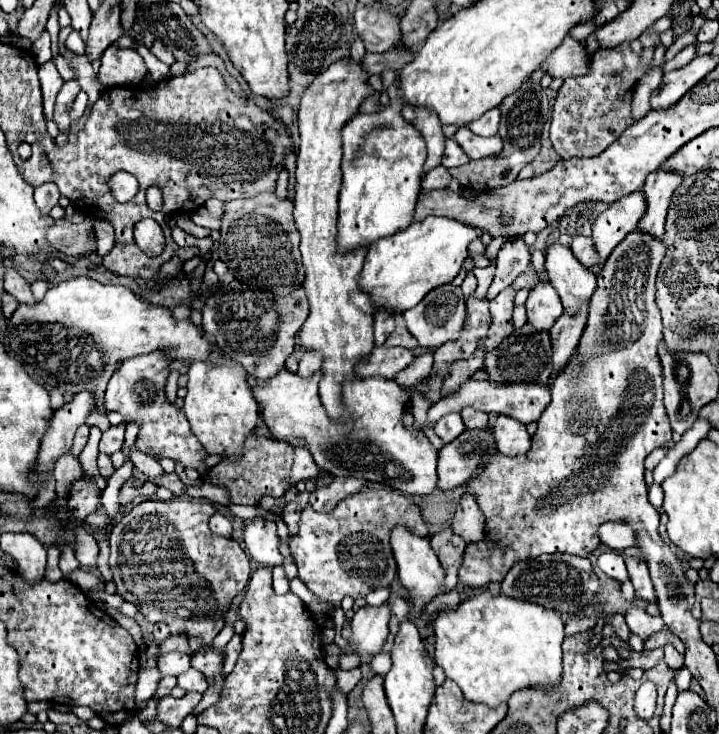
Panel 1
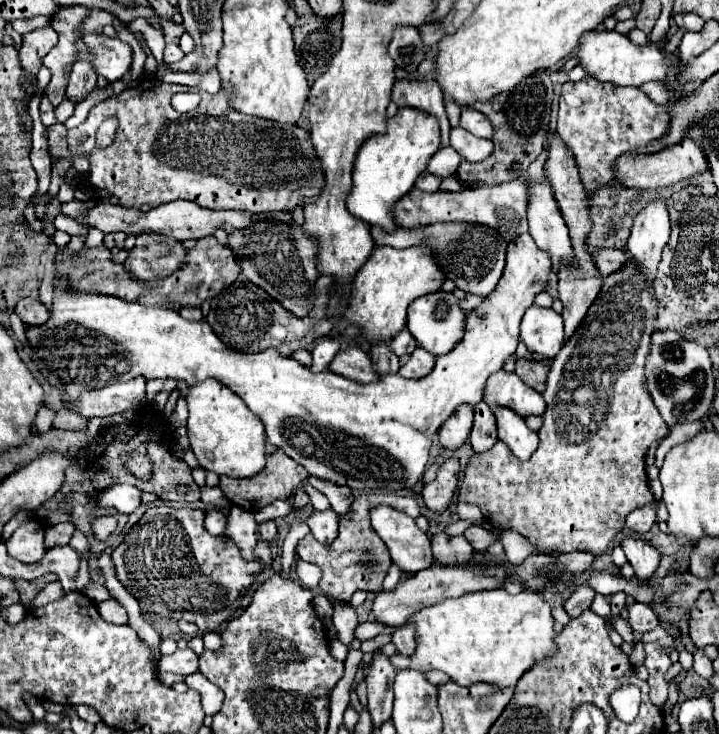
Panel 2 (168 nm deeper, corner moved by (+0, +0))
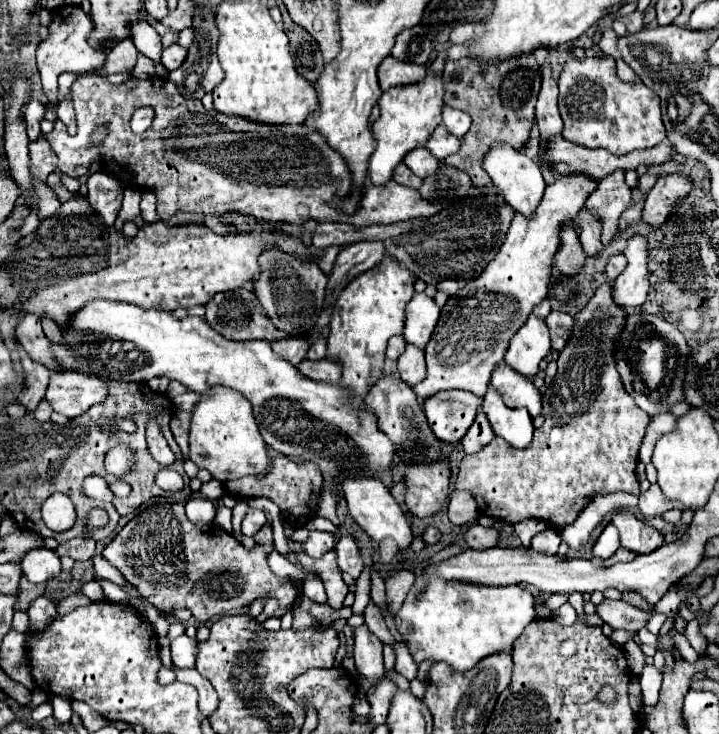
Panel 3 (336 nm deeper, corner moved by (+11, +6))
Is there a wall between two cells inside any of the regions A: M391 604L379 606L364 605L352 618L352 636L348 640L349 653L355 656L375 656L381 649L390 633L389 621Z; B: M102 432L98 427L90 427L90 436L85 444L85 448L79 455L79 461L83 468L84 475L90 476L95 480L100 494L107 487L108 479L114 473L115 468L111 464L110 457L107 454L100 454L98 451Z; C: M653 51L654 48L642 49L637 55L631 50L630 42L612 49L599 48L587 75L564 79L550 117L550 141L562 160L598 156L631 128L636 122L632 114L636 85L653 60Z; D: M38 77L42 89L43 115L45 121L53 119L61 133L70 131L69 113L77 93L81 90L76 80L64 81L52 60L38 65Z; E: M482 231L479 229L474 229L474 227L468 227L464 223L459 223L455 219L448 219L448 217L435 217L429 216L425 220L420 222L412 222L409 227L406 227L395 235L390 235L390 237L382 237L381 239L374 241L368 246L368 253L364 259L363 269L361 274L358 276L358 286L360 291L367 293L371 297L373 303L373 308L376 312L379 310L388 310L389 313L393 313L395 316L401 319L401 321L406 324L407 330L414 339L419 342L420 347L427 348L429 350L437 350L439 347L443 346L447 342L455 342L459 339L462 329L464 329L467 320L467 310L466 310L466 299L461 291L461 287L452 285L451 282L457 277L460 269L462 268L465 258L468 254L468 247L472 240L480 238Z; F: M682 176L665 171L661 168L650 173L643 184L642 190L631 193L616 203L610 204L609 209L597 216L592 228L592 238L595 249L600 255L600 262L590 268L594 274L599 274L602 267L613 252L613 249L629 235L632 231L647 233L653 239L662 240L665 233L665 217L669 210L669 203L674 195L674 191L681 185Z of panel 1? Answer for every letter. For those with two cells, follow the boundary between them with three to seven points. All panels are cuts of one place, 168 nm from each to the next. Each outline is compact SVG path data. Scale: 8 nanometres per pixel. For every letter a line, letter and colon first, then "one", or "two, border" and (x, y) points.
A: one
B: two, border (100, 454), (97, 457), (97, 468), (106, 480)
C: one
D: two, border (64, 81), (55, 98), (52, 118)
E: two, border (450, 283), (443, 283), (433, 288), (417, 303), (408, 308), (400, 318)
F: two, border (642, 190), (646, 206), (638, 221), (638, 230)

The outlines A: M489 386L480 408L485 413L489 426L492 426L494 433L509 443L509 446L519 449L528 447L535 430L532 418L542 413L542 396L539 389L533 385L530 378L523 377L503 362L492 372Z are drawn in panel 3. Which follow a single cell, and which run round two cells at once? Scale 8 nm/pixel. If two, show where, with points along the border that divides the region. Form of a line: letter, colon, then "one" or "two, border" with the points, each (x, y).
A: two, border (490, 386), (499, 394), (507, 406), (511, 408), (523, 407), (532, 417)

